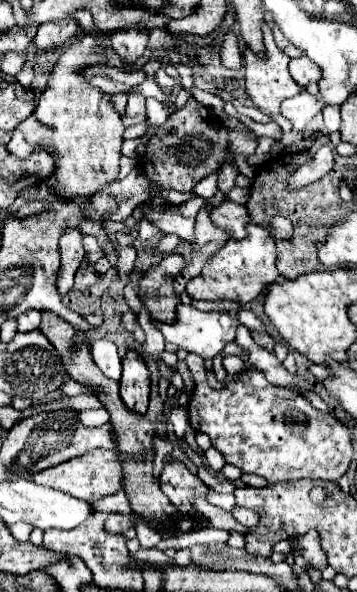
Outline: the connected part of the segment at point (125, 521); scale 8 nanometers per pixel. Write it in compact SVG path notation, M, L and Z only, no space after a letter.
M109 514L105 528L111 534L123 534L127 538L135 538L135 524L143 522L139 516L121 516L121 514Z

